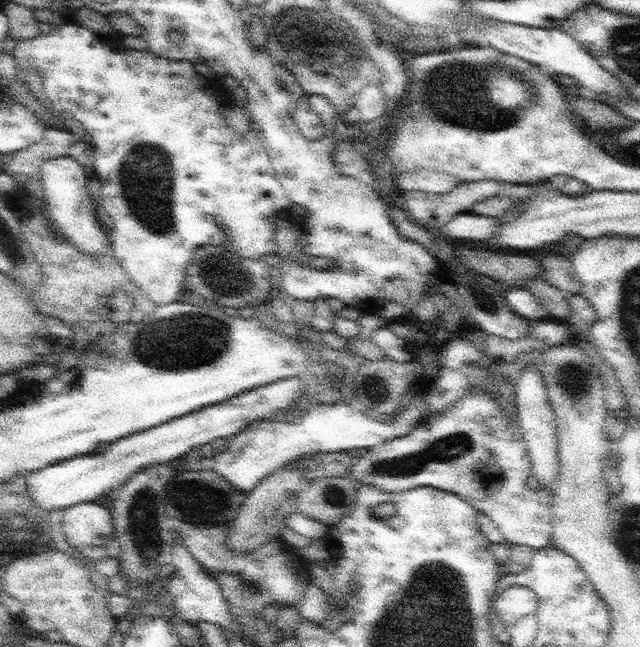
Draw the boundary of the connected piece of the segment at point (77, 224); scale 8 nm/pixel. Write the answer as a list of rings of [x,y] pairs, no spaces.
[[[69,154],[44,162],[41,183],[45,209],[50,221],[61,230],[67,240],[76,244],[78,250],[92,256],[106,256],[109,251],[112,253],[112,239],[96,217],[96,205],[87,185],[89,179],[78,160]]]

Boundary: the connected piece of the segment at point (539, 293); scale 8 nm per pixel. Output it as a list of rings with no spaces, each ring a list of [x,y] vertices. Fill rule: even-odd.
[[[538,276],[536,280],[528,280],[522,286],[538,298],[540,304],[550,312],[549,318],[564,323],[566,318],[570,316],[570,303],[565,294],[558,290],[554,285],[546,281],[543,276]]]

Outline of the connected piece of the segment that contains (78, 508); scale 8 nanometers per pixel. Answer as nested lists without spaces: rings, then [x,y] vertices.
[[[88,502],[82,504],[76,504],[64,512],[62,512],[57,519],[58,524],[64,524],[62,528],[66,535],[68,544],[74,549],[82,551],[87,546],[92,546],[92,542],[99,536],[114,539],[114,519],[112,512],[102,506],[102,504],[96,504],[96,502]]]

